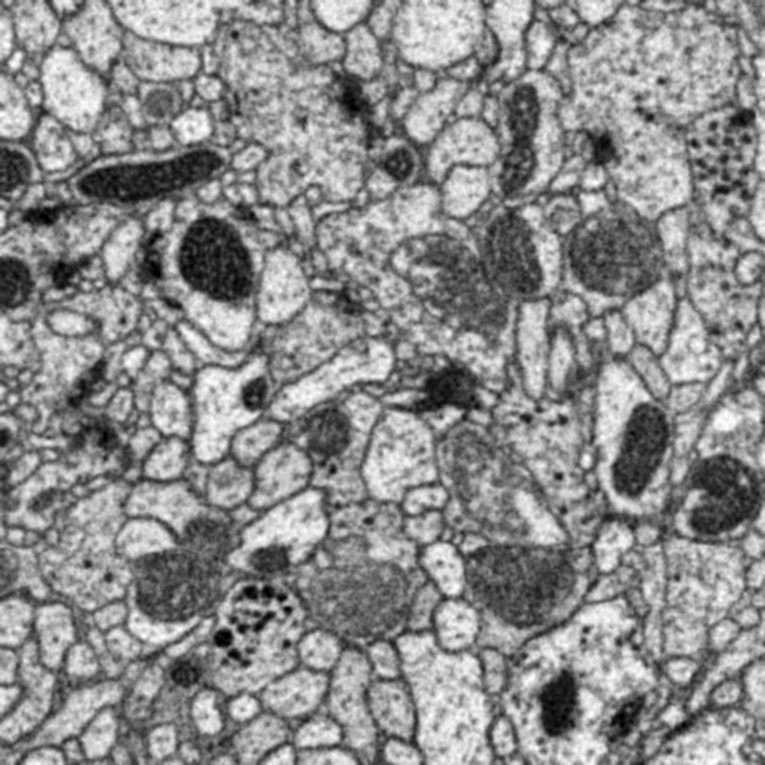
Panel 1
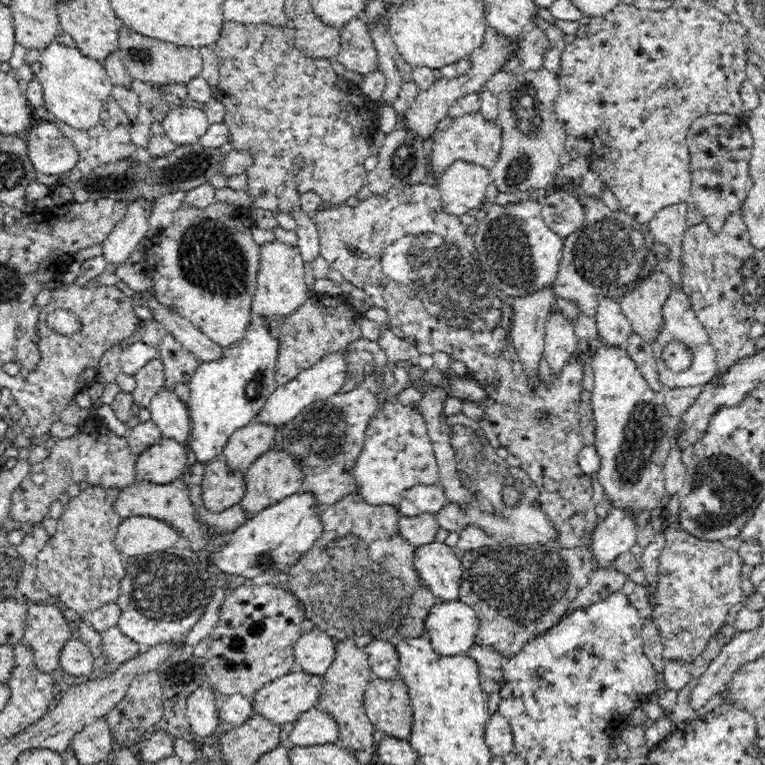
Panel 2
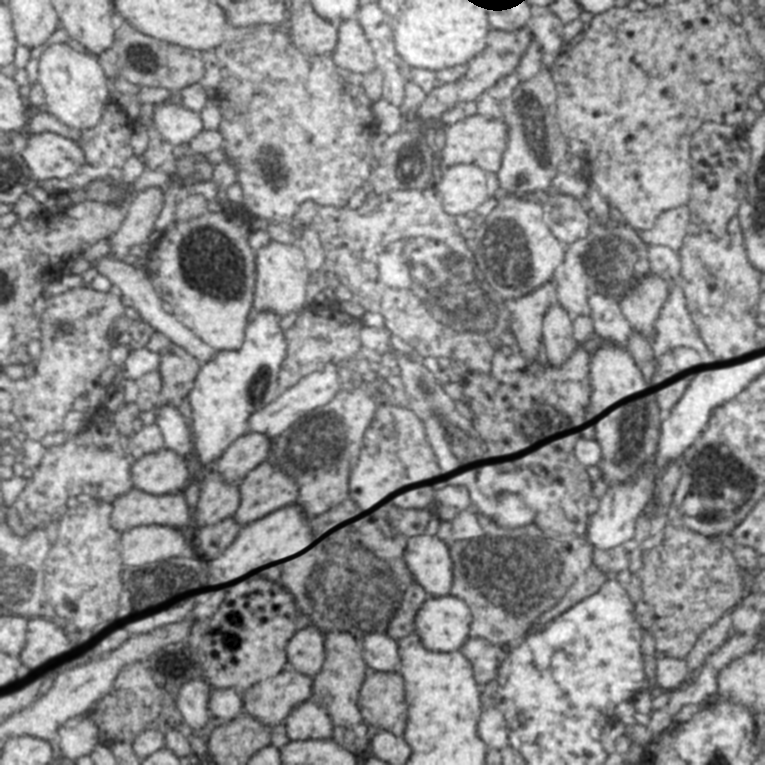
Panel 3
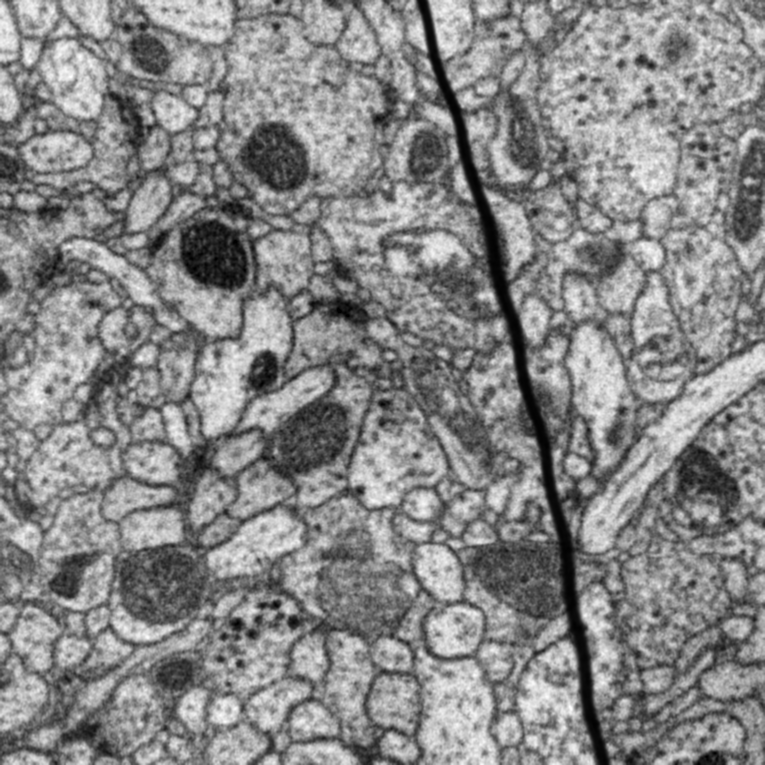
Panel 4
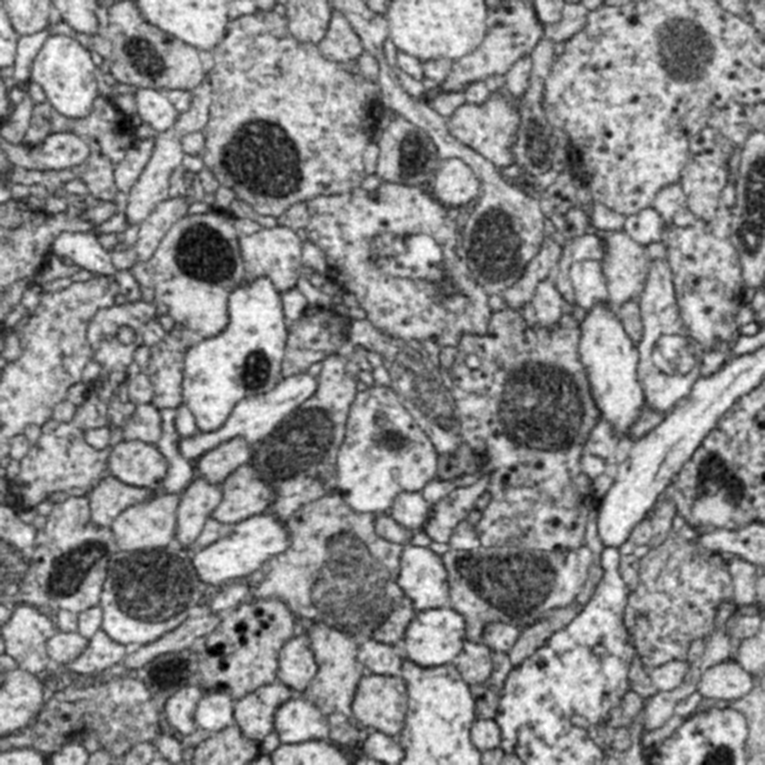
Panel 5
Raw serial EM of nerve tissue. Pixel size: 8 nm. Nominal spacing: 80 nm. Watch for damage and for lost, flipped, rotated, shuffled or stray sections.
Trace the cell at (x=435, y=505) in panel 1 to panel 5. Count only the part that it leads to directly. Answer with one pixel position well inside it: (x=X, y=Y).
(x=410, y=510)

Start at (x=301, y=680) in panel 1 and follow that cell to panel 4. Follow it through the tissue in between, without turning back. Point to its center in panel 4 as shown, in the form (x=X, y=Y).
(x=268, y=709)

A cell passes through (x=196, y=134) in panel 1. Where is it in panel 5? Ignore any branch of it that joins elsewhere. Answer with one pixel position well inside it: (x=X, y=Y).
(x=154, y=107)

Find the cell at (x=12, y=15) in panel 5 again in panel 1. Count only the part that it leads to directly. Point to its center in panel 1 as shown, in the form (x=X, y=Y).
(x=37, y=28)

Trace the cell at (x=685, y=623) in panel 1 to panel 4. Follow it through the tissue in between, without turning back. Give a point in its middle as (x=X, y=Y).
(x=673, y=594)

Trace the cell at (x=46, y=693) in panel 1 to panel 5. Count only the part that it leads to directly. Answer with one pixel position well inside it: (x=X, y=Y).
(x=10, y=699)

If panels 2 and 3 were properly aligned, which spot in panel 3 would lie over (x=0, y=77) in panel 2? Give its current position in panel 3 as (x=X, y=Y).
(x=1, y=80)

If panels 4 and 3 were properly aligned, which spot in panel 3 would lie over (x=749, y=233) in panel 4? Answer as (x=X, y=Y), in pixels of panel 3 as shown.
(x=760, y=241)

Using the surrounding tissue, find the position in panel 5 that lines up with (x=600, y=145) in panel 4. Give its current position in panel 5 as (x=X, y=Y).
(x=611, y=143)

